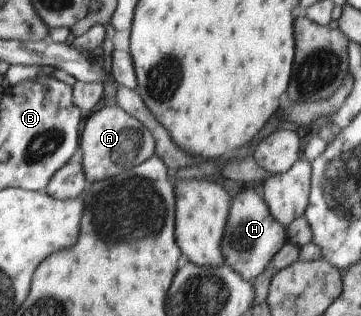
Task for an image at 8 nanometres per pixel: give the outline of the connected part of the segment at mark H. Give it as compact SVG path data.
M253 189L237 193L231 199L225 233L221 239L221 253L225 266L237 271L245 281L253 281L263 273L275 253L288 241L286 227L271 215L267 203Z

